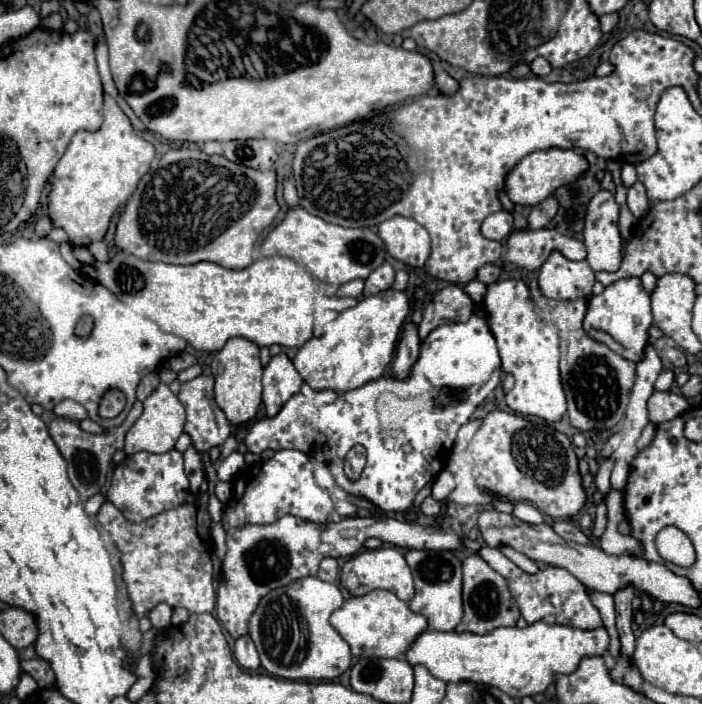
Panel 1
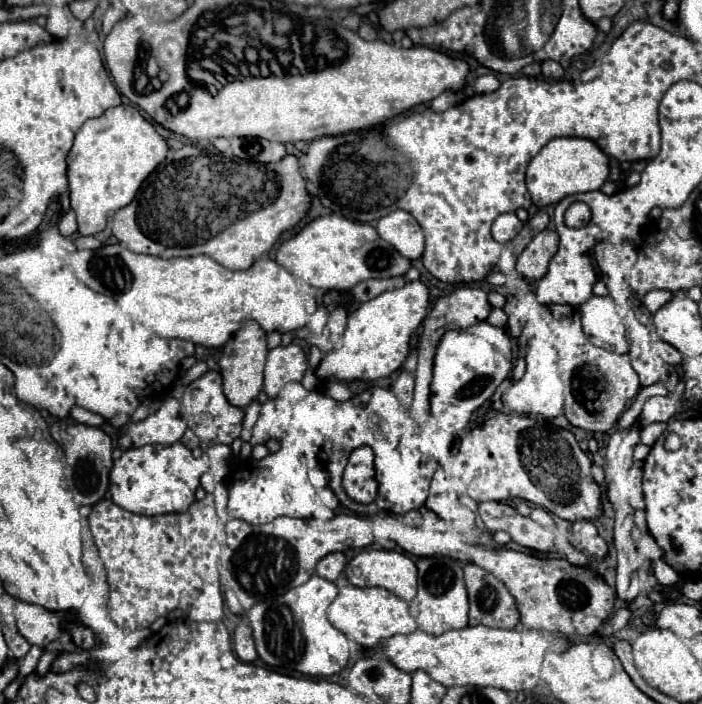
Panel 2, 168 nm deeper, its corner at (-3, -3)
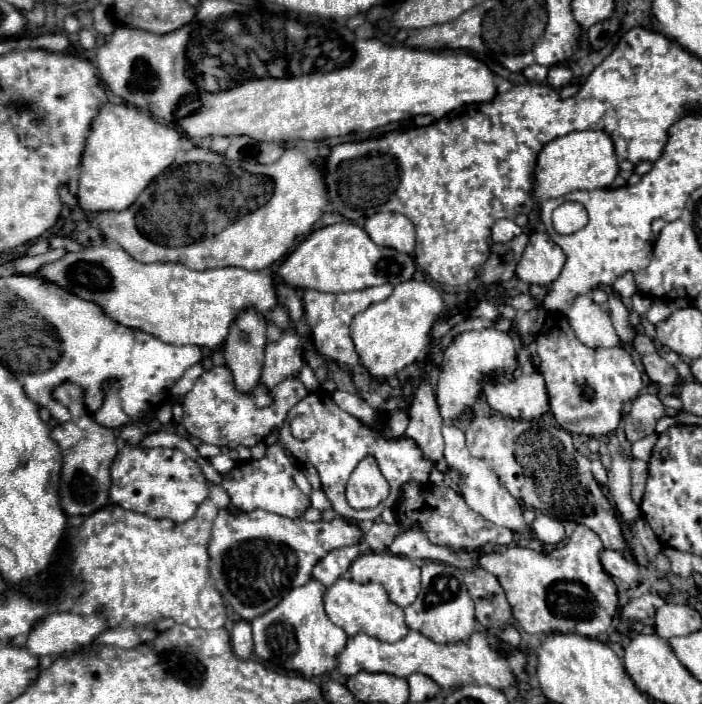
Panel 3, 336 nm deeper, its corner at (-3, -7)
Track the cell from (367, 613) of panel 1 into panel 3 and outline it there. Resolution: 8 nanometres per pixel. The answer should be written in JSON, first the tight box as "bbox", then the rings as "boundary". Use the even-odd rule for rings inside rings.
{"bbox":[323,578,409,642],"boundary":[[[339,578],[325,590],[323,602],[325,602],[325,614],[329,616],[329,620],[339,628],[343,628],[347,636],[369,634],[383,642],[397,642],[409,632],[403,620],[403,610],[389,602],[387,592],[385,588],[381,588],[381,584],[375,584],[375,582],[359,584],[351,578]]]}

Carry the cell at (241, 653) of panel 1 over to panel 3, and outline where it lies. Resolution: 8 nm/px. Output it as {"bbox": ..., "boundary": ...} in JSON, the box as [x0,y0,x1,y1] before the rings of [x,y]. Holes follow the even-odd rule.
{"bbox":[231,620,253,658],"boundary":[[[239,620],[239,622],[233,624],[231,648],[239,658],[251,658],[253,638],[251,638],[251,624],[247,620]]]}

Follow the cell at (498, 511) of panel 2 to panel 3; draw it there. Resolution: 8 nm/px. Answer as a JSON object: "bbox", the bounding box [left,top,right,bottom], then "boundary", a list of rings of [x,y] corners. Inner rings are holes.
{"bbox":[443,424,529,534],"boundary":[[[445,424],[443,426],[443,440],[445,440],[445,450],[443,450],[443,456],[445,456],[445,462],[449,466],[449,470],[453,470],[459,478],[459,486],[461,486],[461,496],[465,498],[467,506],[477,512],[479,516],[485,516],[485,520],[497,524],[497,526],[503,526],[503,528],[509,528],[513,532],[519,532],[519,534],[529,534],[529,526],[525,524],[523,520],[523,510],[521,506],[517,504],[517,500],[505,490],[499,486],[497,482],[497,476],[487,470],[487,468],[481,468],[477,464],[477,460],[467,452],[467,446],[465,446],[465,436],[463,432],[453,426],[453,424]]]}

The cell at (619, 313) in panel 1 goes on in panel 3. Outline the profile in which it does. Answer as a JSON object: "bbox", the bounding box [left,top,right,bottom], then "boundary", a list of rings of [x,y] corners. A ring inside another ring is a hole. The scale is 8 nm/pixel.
{"bbox":[565,296,619,348],"boundary":[[[577,296],[573,306],[565,312],[575,336],[587,348],[619,346],[619,336],[613,330],[607,310],[595,306],[587,296]]]}

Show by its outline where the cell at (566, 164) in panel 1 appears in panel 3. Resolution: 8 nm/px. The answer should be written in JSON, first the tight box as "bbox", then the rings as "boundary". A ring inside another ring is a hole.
{"bbox":[533,130,617,200],"boundary":[[[601,130],[569,132],[547,142],[537,160],[533,174],[533,196],[537,200],[551,200],[575,190],[609,188],[617,176],[617,154],[611,138]]]}

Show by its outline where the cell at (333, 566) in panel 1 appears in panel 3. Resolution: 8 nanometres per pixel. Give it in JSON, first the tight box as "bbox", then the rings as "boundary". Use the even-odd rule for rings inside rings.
{"bbox":[311,546,359,586],"boundary":[[[347,546],[347,548],[339,548],[339,550],[333,550],[329,552],[325,558],[321,558],[315,566],[313,566],[313,572],[311,576],[323,584],[323,586],[331,586],[337,578],[341,578],[347,570],[349,570],[349,564],[359,556],[359,550],[357,546]]]}

